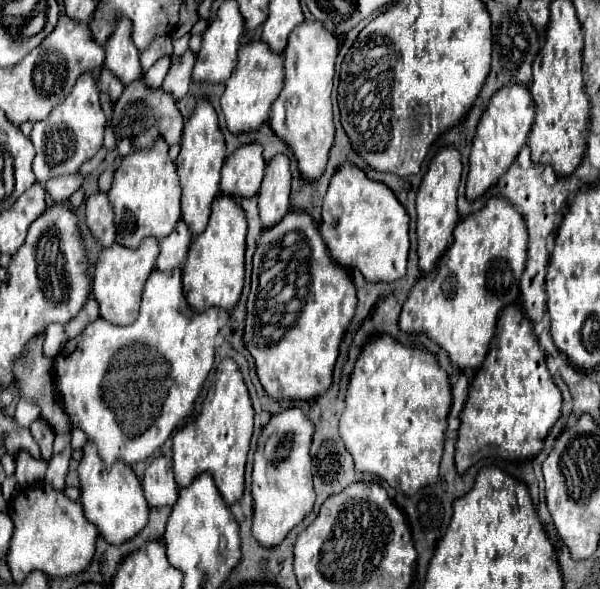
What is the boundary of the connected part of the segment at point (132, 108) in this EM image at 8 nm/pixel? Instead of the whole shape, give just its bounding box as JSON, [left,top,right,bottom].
[113,78,183,144]

